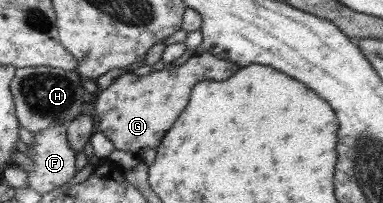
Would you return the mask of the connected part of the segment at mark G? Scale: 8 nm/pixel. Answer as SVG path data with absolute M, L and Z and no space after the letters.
M200 51L181 66L169 66L143 76L137 76L133 72L125 73L113 79L108 88L101 89L97 94L95 131L107 136L117 150L141 155L148 148L159 146L164 134L187 106L191 90L198 82L231 78L239 70L240 67L234 62Z

